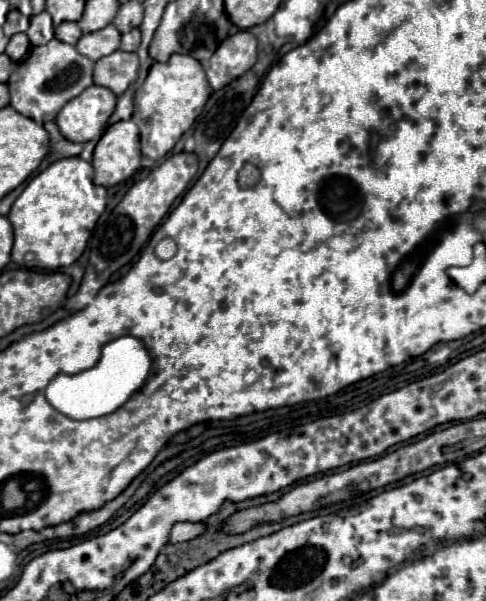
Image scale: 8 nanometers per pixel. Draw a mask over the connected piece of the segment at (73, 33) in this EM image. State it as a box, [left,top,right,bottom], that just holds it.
[56,22,82,44]

